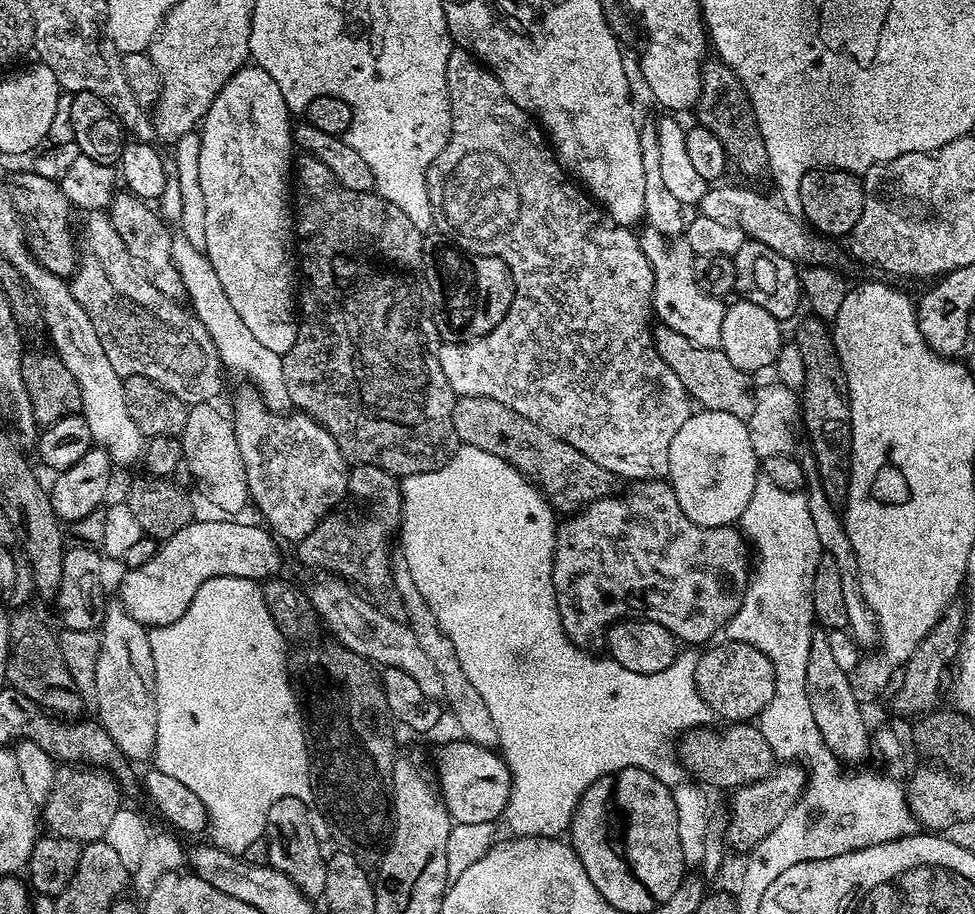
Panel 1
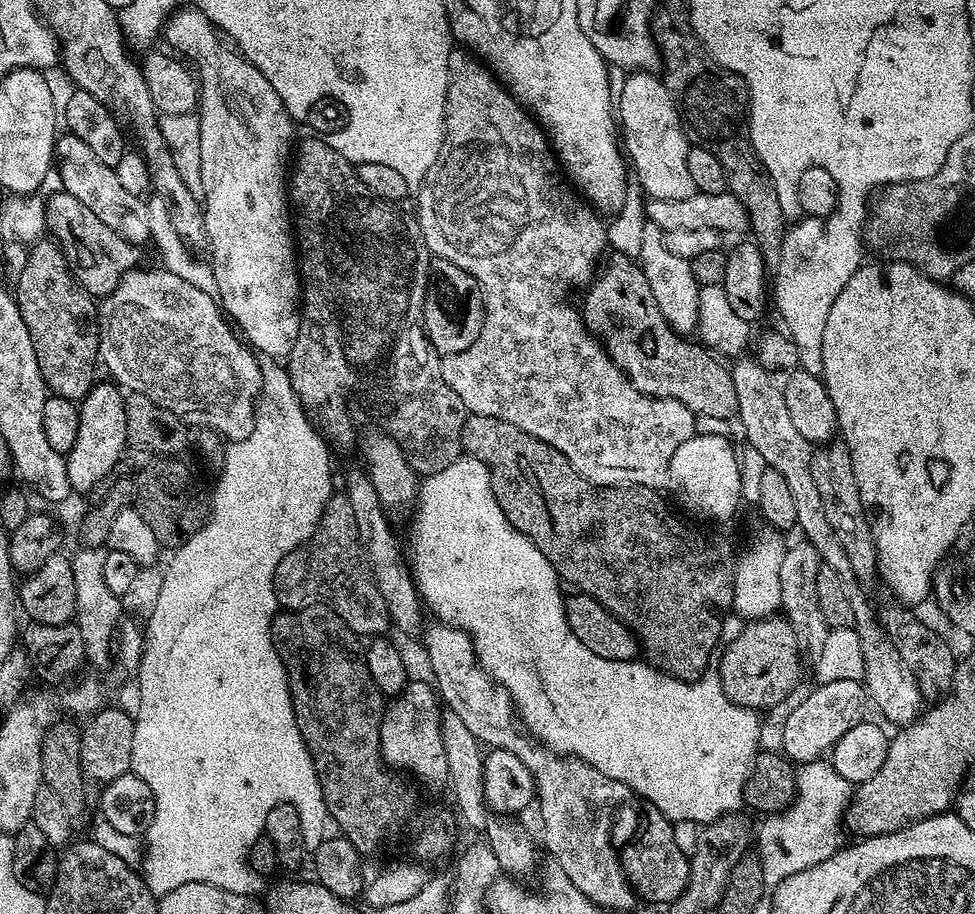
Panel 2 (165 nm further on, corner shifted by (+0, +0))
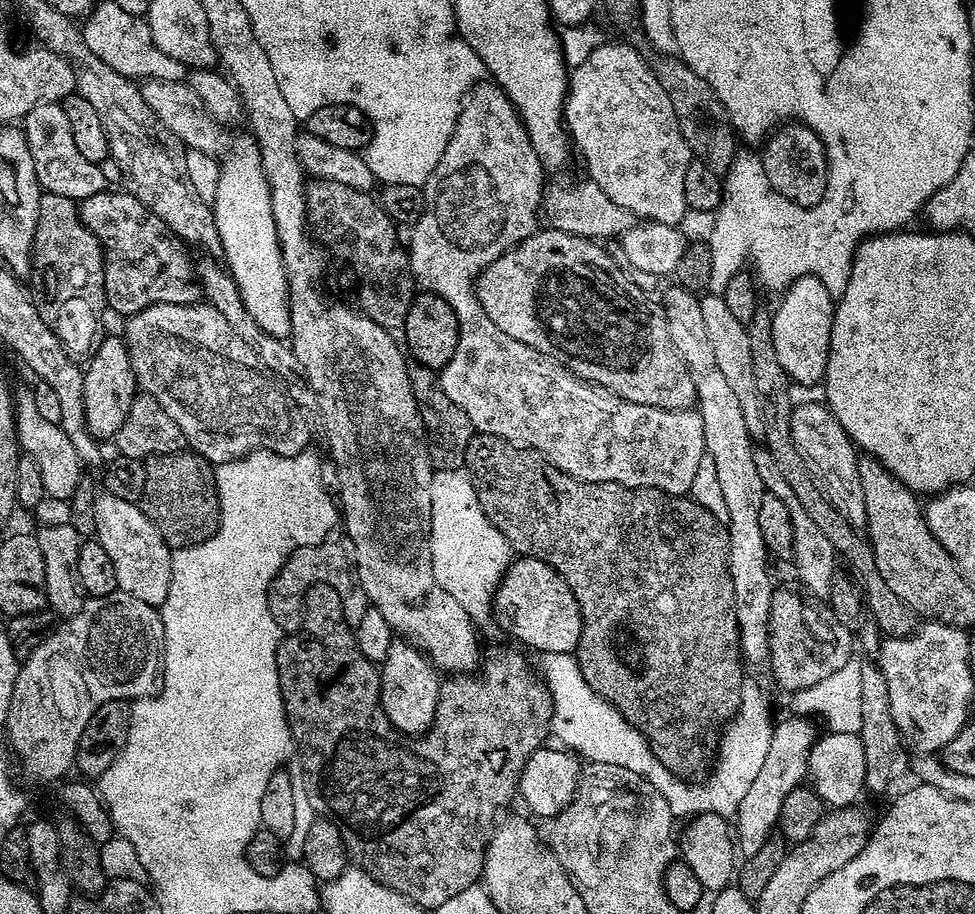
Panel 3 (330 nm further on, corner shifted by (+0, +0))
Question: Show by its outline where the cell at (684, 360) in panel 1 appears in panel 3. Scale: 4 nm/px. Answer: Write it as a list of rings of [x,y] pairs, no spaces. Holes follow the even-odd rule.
[[[541,227],[520,244],[515,244],[510,250],[506,250],[497,260],[490,262],[490,266],[486,266],[483,272],[480,273],[476,282],[476,297],[480,300],[482,310],[490,318],[490,322],[498,326],[504,334],[510,334],[510,338],[518,338],[518,342],[526,342],[528,346],[534,346],[534,350],[554,358],[562,367],[569,368],[581,380],[590,380],[594,384],[609,388],[614,395],[621,396],[623,400],[629,400],[647,408],[665,408],[671,412],[683,408],[692,408],[696,404],[694,378],[690,378],[690,370],[686,370],[682,358],[678,358],[678,354],[670,342],[663,307],[657,301],[655,304],[652,301],[653,297],[642,291],[637,286],[635,279],[631,275],[627,276],[620,269],[621,261],[619,259],[616,261],[600,244],[603,243],[587,236],[575,236],[557,228]]]

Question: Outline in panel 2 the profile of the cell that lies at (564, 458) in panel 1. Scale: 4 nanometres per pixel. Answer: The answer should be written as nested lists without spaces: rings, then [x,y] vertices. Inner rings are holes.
[[[465,415],[464,425],[462,426],[462,446],[467,455],[473,456],[478,462],[482,462],[488,467],[492,489],[496,495],[496,501],[502,506],[502,514],[517,530],[526,534],[542,554],[546,554],[546,562],[554,566],[556,575],[560,577],[565,585],[573,584],[576,592],[584,592],[587,596],[593,596],[595,600],[603,606],[610,614],[618,617],[623,624],[628,627],[636,639],[639,640],[642,649],[642,656],[653,668],[665,672],[667,676],[675,676],[678,680],[695,680],[709,667],[708,660],[717,651],[721,643],[720,631],[724,625],[724,617],[729,615],[732,608],[732,579],[736,573],[737,553],[732,552],[732,544],[724,536],[715,536],[712,532],[703,532],[700,528],[695,528],[692,524],[687,524],[680,516],[675,516],[668,509],[666,501],[660,497],[661,493],[655,488],[638,486],[637,484],[591,484],[554,446],[526,434],[518,426],[510,422],[502,422],[502,418],[490,418],[489,416]]]

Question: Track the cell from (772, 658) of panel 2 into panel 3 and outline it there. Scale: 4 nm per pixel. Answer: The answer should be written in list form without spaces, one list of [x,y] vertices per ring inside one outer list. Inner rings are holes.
[[[777,587],[772,594],[772,609],[768,619],[767,667],[772,668],[772,676],[776,679],[778,687],[785,688],[788,692],[800,692],[803,688],[804,691],[810,690],[818,682],[830,678],[836,667],[846,666],[846,662],[853,659],[854,632],[853,629],[841,624],[835,625],[836,661],[832,661],[832,644],[828,641],[832,632],[824,628],[824,624],[833,623],[831,608],[827,606],[811,608],[807,604],[809,601],[795,587],[793,588]]]

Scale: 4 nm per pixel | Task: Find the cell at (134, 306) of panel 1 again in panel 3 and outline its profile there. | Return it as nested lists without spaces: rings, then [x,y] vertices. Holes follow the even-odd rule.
[[[207,302],[155,304],[154,306],[146,306],[141,312],[136,312],[133,316],[127,317],[123,323],[122,339],[130,354],[130,366],[136,375],[139,391],[143,395],[153,396],[158,402],[158,406],[162,406],[162,410],[166,410],[166,414],[170,414],[170,418],[174,418],[174,422],[178,422],[187,447],[191,451],[197,452],[199,456],[206,458],[215,466],[231,460],[240,460],[244,456],[249,456],[252,452],[257,452],[260,448],[264,448],[268,452],[277,452],[279,456],[296,456],[309,447],[308,439],[312,436],[311,430],[308,429],[309,417],[288,399],[287,392],[265,371],[260,360],[254,354],[254,350],[250,350],[250,346],[246,346],[246,342],[242,342],[242,338],[238,338],[238,334],[234,334],[230,322],[226,322],[226,318],[222,318],[222,314],[218,314],[218,310],[213,304]]]

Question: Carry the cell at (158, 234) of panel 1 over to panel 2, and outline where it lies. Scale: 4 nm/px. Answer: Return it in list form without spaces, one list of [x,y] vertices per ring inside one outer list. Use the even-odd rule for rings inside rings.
[[[64,134],[57,139],[55,159],[60,171],[60,187],[63,191],[74,194],[82,206],[87,206],[91,212],[98,214],[110,230],[122,234],[130,243],[140,246],[143,240],[150,237],[150,214],[148,205],[139,195],[130,193],[118,182],[115,168],[106,166],[106,162],[98,162],[94,154],[82,141],[71,134]]]

